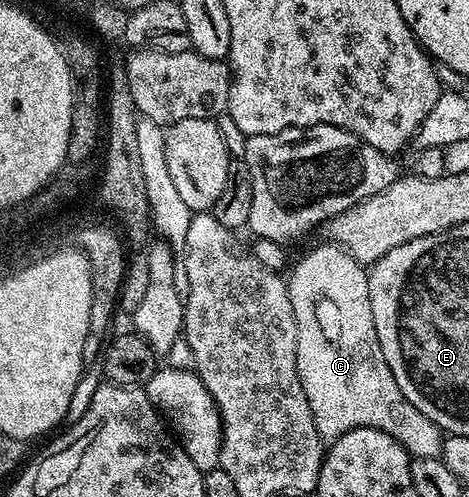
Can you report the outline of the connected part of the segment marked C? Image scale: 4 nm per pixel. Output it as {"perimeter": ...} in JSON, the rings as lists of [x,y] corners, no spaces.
{"perimeter":[[[334,242],[325,243],[320,245],[319,248],[312,249],[294,269],[291,267],[289,269],[289,272],[291,271],[290,276],[288,275],[292,310],[294,311],[296,330],[298,331],[296,370],[300,378],[300,386],[304,386],[304,394],[308,398],[308,406],[312,410],[312,418],[314,419],[318,435],[322,437],[323,441],[332,442],[353,428],[379,428],[384,430],[384,434],[392,434],[392,438],[396,438],[396,442],[404,445],[407,452],[411,454],[417,454],[424,458],[441,457],[444,439],[442,429],[437,428],[428,418],[424,418],[424,414],[420,414],[420,410],[416,410],[416,406],[412,406],[412,402],[408,402],[408,398],[404,398],[404,394],[400,394],[400,386],[396,386],[396,378],[392,374],[392,370],[388,370],[388,362],[384,362],[384,350],[380,350],[380,338],[376,338],[376,322],[372,318],[372,302],[368,298],[367,269],[359,264],[356,258],[352,258],[352,254],[345,247],[339,246]]]}

